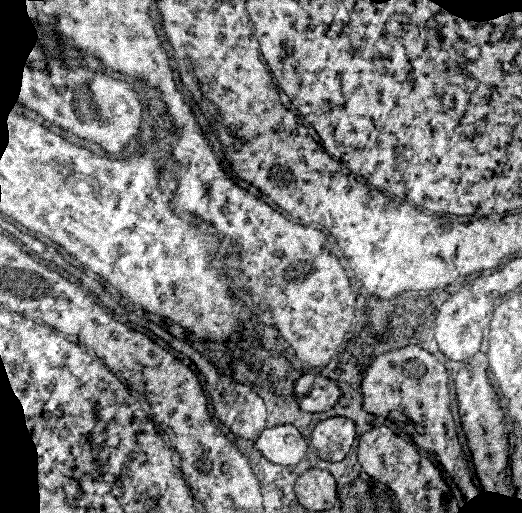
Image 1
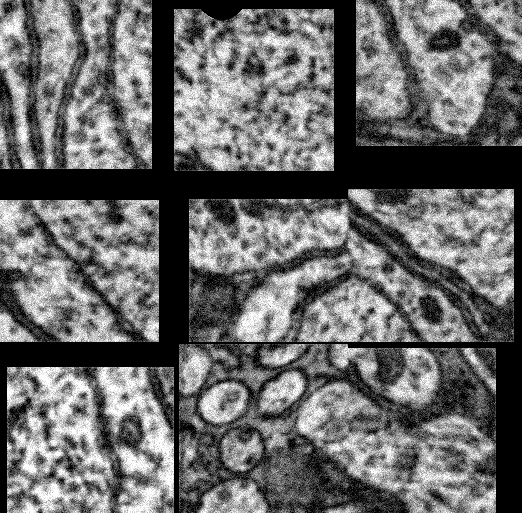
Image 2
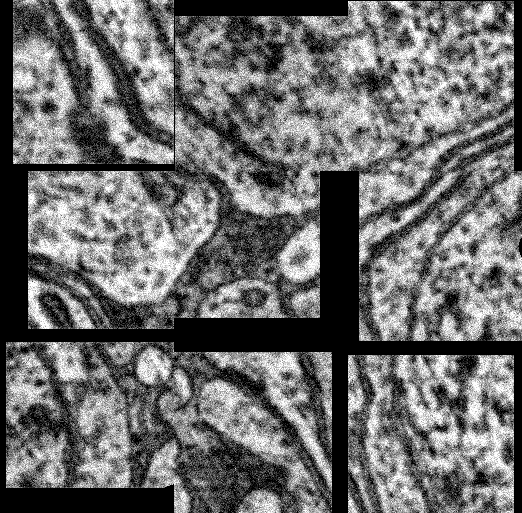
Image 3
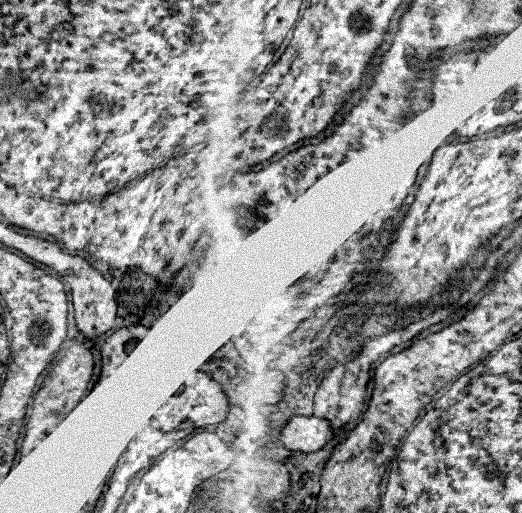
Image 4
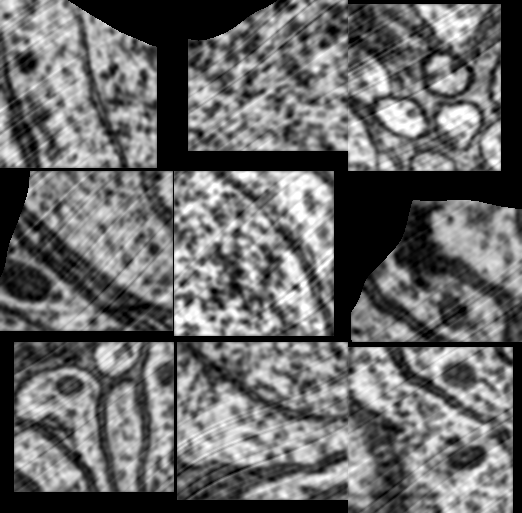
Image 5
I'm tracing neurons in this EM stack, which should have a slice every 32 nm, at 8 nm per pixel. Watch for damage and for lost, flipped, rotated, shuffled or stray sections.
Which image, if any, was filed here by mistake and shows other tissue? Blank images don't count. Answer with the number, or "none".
none

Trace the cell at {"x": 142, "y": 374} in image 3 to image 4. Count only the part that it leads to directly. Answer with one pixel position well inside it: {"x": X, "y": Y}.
{"x": 304, "y": 435}

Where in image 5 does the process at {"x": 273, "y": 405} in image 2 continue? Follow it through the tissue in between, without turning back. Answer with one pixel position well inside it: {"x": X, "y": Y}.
{"x": 456, "y": 124}

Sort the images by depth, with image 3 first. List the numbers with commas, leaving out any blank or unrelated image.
3, 2, 1, 5, 4

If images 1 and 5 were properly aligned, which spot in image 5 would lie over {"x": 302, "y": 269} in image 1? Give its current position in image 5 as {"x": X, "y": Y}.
{"x": 473, "y": 454}

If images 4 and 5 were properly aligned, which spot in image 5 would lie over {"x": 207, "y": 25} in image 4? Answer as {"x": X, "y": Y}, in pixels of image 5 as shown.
{"x": 215, "y": 63}

